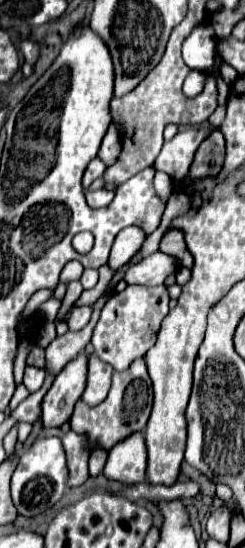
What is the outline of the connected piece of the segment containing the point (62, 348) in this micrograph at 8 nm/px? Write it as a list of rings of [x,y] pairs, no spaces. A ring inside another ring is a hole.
[[[124,265],[115,272],[107,289],[93,305],[94,309],[90,322],[88,322],[88,324],[86,324],[82,330],[78,330],[78,332],[68,330],[66,334],[56,336],[56,338],[54,338],[54,340],[48,344],[48,348],[46,348],[46,364],[48,364],[46,372],[48,372],[48,374],[56,376],[56,374],[58,374],[58,372],[60,372],[60,370],[66,366],[66,362],[74,360],[74,358],[76,358],[76,356],[78,356],[78,354],[80,354],[80,352],[86,348],[86,344],[90,342],[92,330],[94,330],[94,326],[96,326],[96,323],[100,317],[101,309],[107,302],[108,291],[113,289],[117,283],[124,278],[127,270],[127,265]]]

